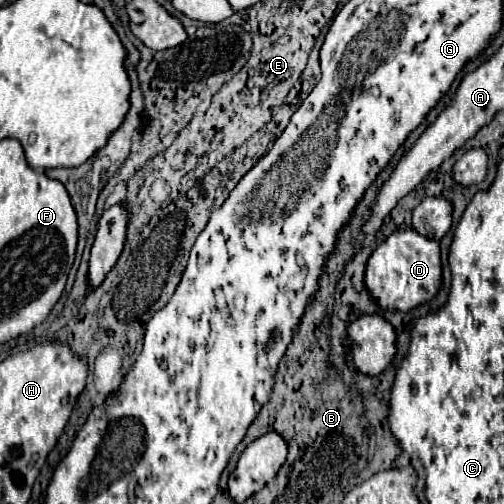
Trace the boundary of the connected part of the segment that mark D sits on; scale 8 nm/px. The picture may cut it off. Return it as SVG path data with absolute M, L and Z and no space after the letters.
M415 229L391 233L371 255L365 271L367 289L375 301L389 311L411 311L431 301L441 287L441 251L439 241L429 239Z

